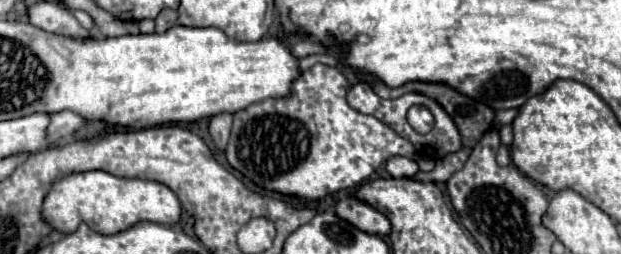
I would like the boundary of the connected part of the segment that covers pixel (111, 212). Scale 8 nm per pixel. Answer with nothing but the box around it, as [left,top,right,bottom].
[43,171,181,235]

